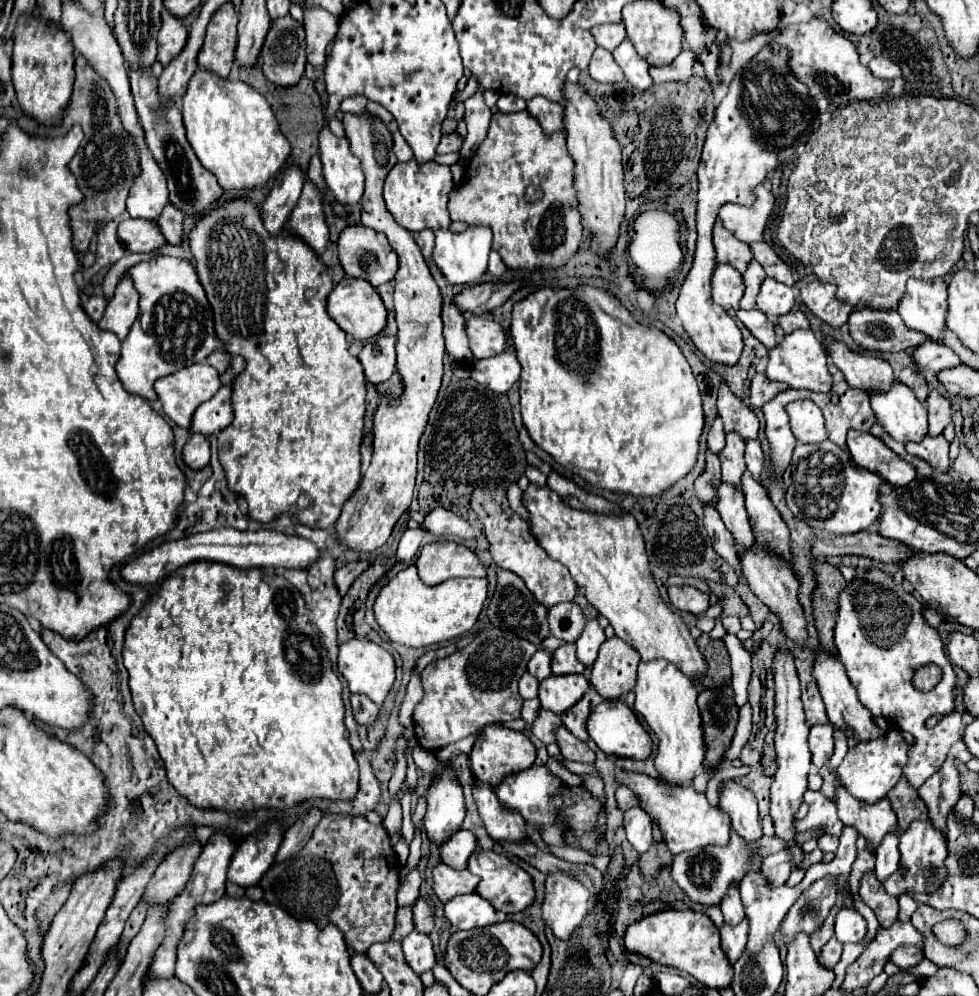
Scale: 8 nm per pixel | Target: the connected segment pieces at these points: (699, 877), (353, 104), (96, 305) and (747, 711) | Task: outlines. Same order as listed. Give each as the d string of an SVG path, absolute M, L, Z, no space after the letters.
M731 830L731 838L727 846L707 846L703 850L691 850L691 852L677 854L673 860L671 876L693 902L709 906L709 904L719 904L729 884L733 880L741 880L747 874L749 862L751 862L751 850L747 842L739 838L735 830Z
M363 96L349 98L341 104L341 112L349 112L349 114L355 114L355 116L365 116L365 104L367 104L367 100Z
M93 294L87 302L83 302L83 308L87 312L87 316L93 320L93 322L99 322L103 312L105 312L105 306L107 306L107 298L105 296L97 296Z
M749 702L743 704L739 716L741 716L741 718L739 718L739 726L737 726L735 738L733 738L733 742L731 742L731 748L729 748L727 754L725 754L725 758L727 758L729 762L735 760L735 758L739 758L743 744L749 740L749 734L751 734L751 704L749 704Z

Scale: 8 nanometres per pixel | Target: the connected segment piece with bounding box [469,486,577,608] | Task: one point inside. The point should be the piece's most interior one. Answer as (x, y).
(511, 545)

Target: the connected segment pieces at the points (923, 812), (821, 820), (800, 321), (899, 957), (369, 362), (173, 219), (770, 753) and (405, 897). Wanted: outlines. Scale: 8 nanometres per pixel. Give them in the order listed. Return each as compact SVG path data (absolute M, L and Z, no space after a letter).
M901 778L891 788L891 794L887 794L887 798L899 818L901 828L907 828L917 818L921 818L921 820L927 818L927 806L919 798L917 790L911 790L911 786L907 786L907 778Z
M807 790L803 794L805 802L809 804L809 812L803 820L795 820L793 828L803 832L803 830L811 830L811 828L825 828L827 834L841 834L843 824L837 818L837 810L835 810L835 802L825 798L821 792L813 792Z
M795 310L795 312L789 312L789 314L781 316L779 324L785 330L785 334L791 334L791 332L795 332L799 328L803 328L803 330L809 328L809 320L807 320L807 316L801 310Z
M899 946L899 950L891 952L891 962L897 964L901 970L917 966L919 960L923 958L923 950L919 946Z
M385 336L381 340L367 342L359 352L359 360L371 384L381 384L389 380L395 370L395 338Z
M167 204L163 210L163 216L161 216L161 234L165 236L165 240L169 244L181 242L181 230L183 230L181 222L183 222L183 212L175 210L175 206Z
M763 748L761 768L763 768L765 776L773 776L773 772L775 772L775 748Z
M417 868L409 870L407 874L401 874L401 886L399 886L399 894L397 894L399 906L415 904L415 898L419 896L421 882L423 882L423 878L421 878L421 874L419 874Z

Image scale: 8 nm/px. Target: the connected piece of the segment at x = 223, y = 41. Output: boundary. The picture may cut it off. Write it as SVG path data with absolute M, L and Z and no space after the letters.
M231 2L215 12L207 26L205 44L197 56L201 68L211 70L223 78L229 76L237 46L237 12Z

